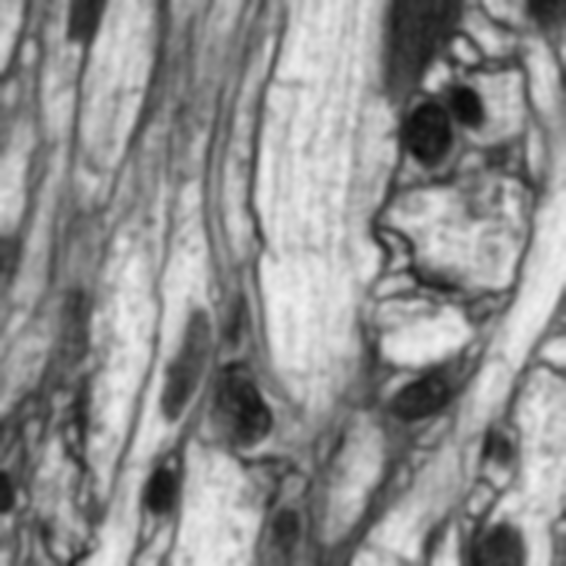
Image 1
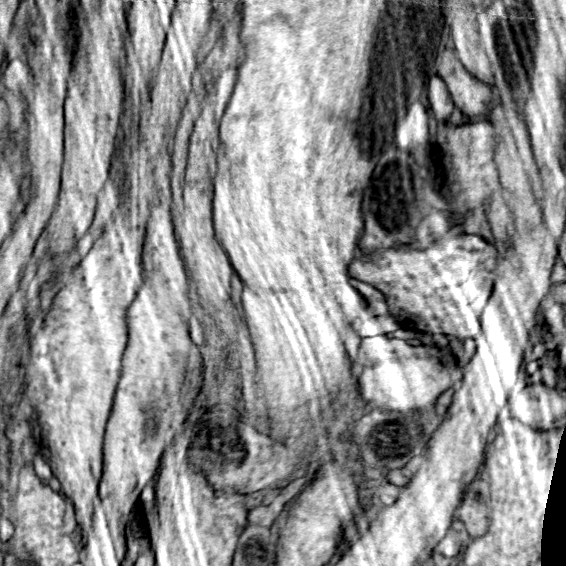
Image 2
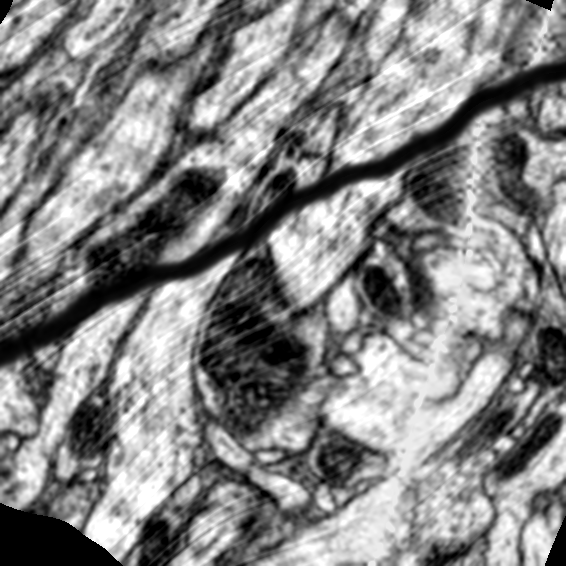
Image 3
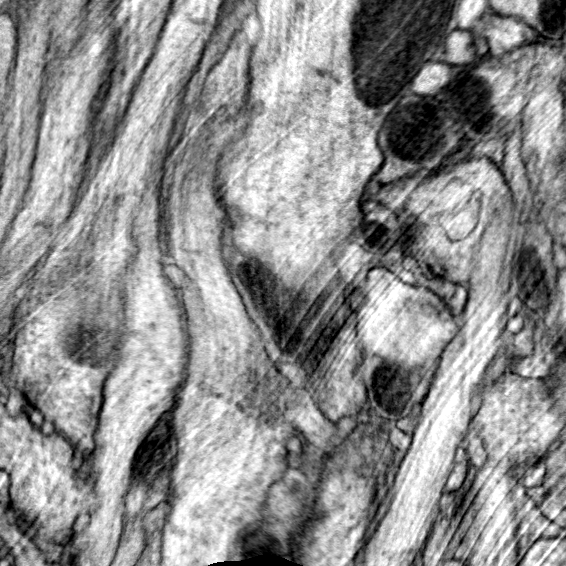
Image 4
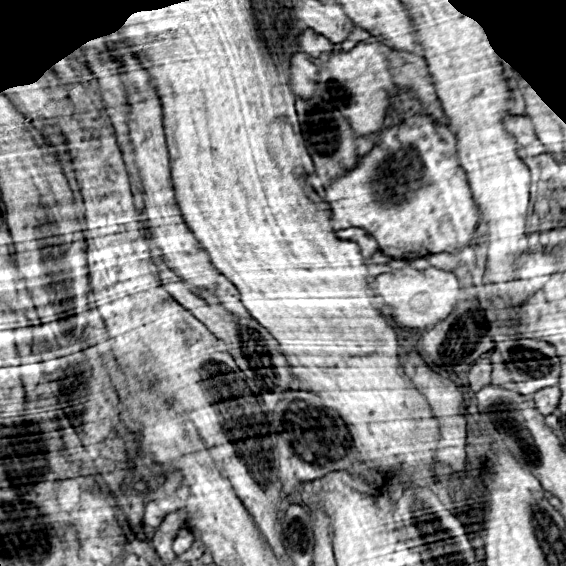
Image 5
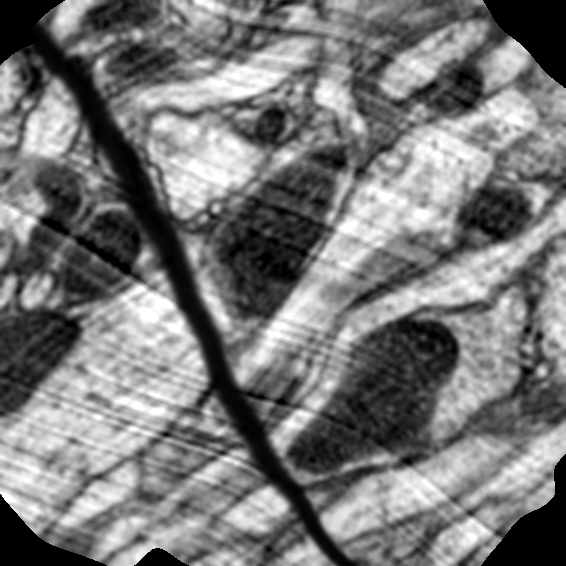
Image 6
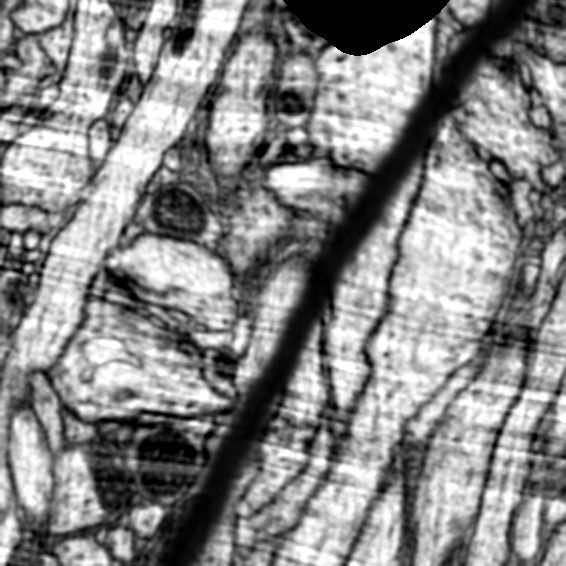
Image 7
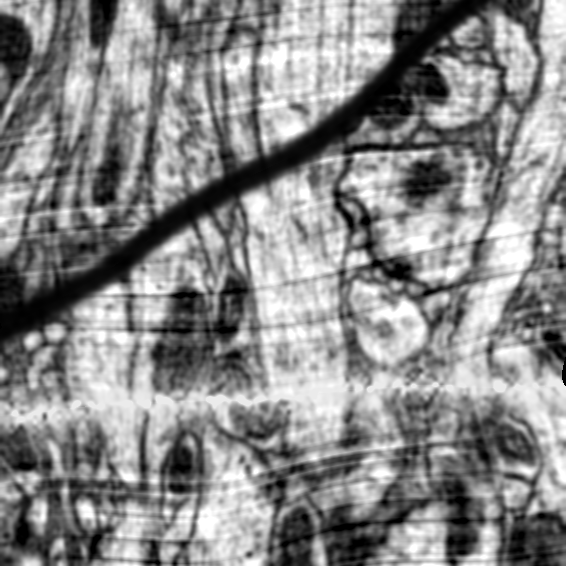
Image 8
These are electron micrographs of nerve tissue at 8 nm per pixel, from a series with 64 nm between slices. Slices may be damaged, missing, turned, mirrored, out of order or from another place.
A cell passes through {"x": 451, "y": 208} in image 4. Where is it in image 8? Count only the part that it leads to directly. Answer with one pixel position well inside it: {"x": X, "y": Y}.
{"x": 427, "y": 198}

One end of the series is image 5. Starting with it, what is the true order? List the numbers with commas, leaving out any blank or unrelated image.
5, 8, 1, 2, 7, 4, 3, 6

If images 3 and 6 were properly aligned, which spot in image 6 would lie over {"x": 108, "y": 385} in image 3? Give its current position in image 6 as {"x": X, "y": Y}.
{"x": 453, "y": 243}

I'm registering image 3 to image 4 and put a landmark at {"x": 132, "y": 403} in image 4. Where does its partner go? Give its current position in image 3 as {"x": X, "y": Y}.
{"x": 88, "y": 353}

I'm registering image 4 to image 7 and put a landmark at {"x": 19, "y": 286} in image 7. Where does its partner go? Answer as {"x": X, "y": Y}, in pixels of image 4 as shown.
{"x": 527, "y": 286}

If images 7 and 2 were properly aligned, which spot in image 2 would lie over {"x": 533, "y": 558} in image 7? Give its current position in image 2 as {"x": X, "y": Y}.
{"x": 9, "y": 63}

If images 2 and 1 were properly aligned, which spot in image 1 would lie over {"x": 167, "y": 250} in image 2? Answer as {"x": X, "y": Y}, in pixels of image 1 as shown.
{"x": 197, "y": 222}

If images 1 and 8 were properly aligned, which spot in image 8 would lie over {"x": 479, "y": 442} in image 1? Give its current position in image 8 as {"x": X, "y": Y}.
{"x": 493, "y": 438}

